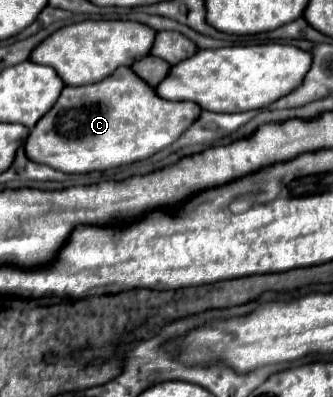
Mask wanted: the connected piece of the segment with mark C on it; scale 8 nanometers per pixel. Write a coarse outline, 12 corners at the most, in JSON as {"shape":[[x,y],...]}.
{"shape":[[129,66],[67,86],[25,154],[85,174],[145,160],[201,116]]}

